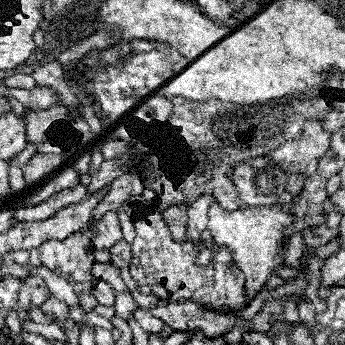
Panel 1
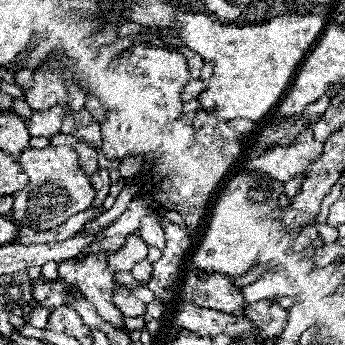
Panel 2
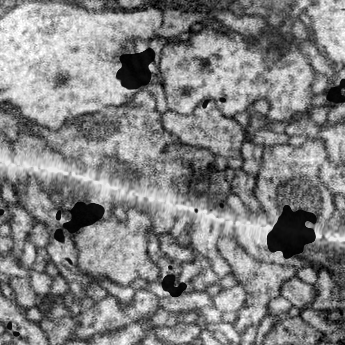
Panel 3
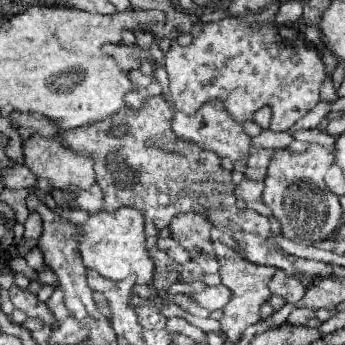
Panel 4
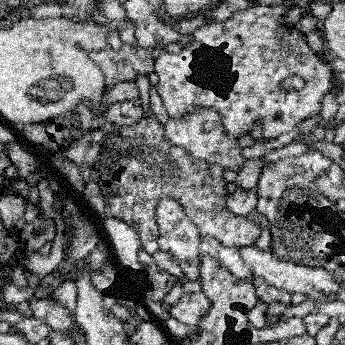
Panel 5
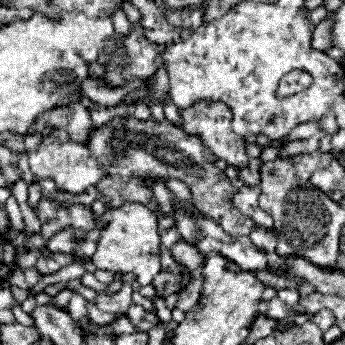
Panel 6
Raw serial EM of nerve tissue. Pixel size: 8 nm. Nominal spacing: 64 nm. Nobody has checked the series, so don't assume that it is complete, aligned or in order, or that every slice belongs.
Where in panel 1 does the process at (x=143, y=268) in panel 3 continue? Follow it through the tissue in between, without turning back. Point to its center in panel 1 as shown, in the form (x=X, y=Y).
(x=255, y=236)

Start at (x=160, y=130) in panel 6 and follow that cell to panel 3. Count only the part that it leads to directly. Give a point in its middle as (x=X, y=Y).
(x=137, y=167)

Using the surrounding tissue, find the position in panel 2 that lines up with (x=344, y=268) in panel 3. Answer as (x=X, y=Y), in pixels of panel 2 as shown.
(x=13, y=267)

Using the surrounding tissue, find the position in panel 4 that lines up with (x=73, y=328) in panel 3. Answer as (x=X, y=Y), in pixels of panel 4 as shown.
(x=65, y=327)

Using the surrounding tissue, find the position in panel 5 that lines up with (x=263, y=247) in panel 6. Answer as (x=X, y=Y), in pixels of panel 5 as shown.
(x=255, y=254)

